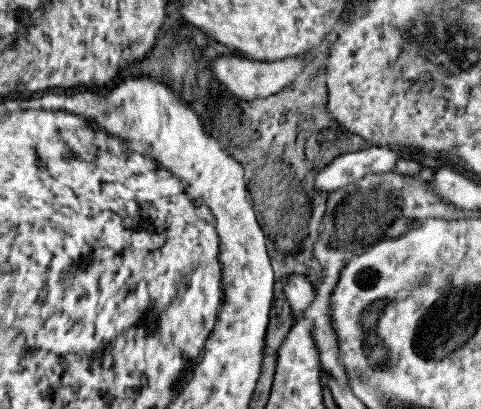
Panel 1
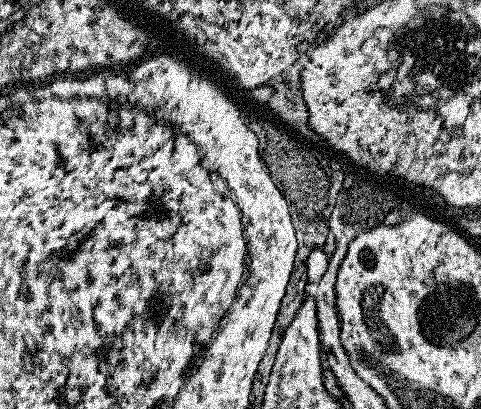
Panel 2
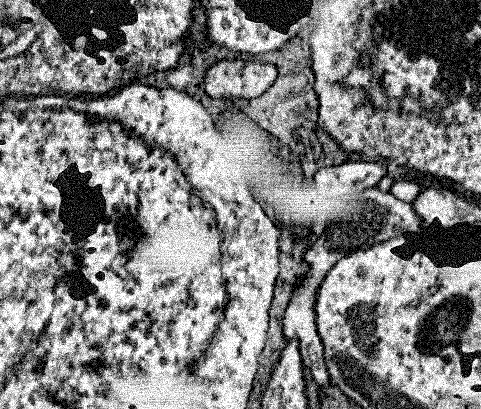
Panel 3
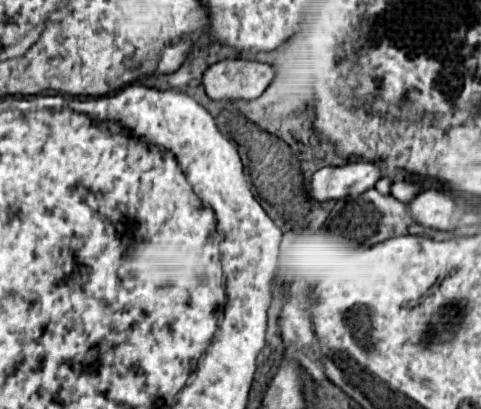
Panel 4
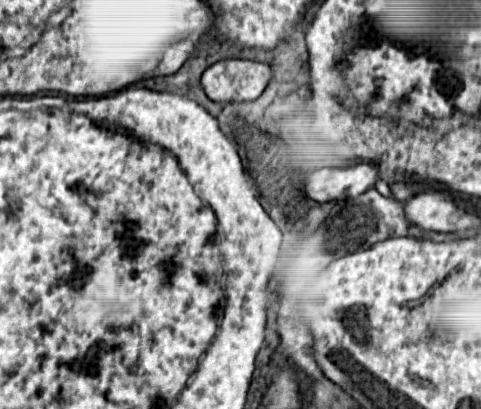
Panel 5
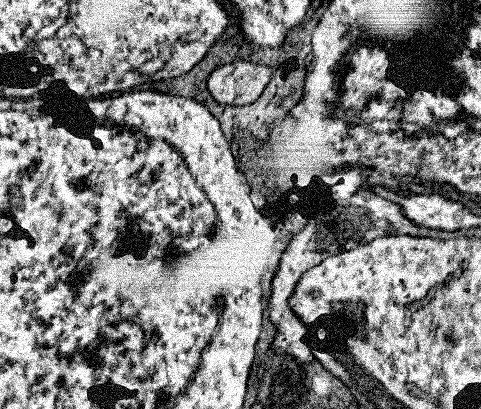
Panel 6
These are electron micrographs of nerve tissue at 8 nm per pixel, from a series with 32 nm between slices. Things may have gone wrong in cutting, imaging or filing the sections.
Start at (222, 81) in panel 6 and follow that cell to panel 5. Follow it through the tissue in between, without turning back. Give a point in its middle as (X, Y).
(227, 81)

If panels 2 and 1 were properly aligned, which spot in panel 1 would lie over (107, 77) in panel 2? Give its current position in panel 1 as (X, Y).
(89, 98)

